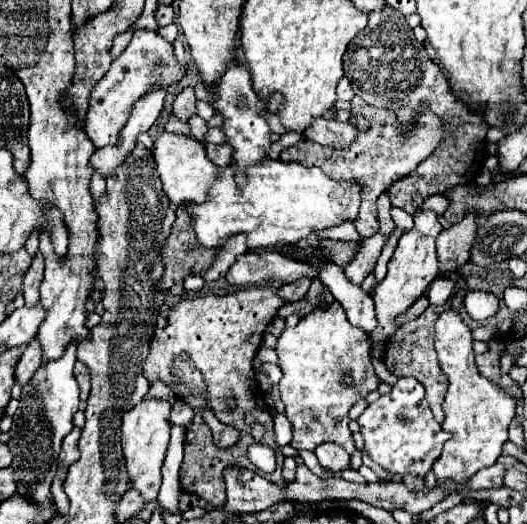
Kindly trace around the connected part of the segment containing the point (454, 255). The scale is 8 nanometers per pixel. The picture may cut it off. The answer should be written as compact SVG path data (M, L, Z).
M466 215L460 223L444 229L436 239L438 251L438 277L444 277L446 271L458 271L468 261L468 253L476 235L478 215Z

